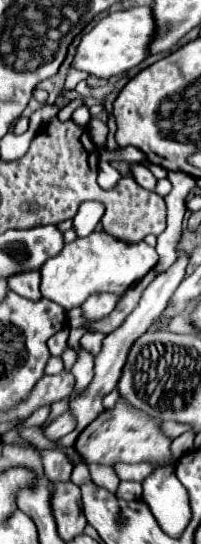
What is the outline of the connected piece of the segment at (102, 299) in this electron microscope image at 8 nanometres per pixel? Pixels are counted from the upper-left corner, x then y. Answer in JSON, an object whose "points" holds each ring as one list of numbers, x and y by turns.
{"points":[[95,294,95,296,89,296,89,300,85,300,85,304,81,308,85,312,85,318,99,320,99,318,111,314,119,300,121,300,119,294]]}

